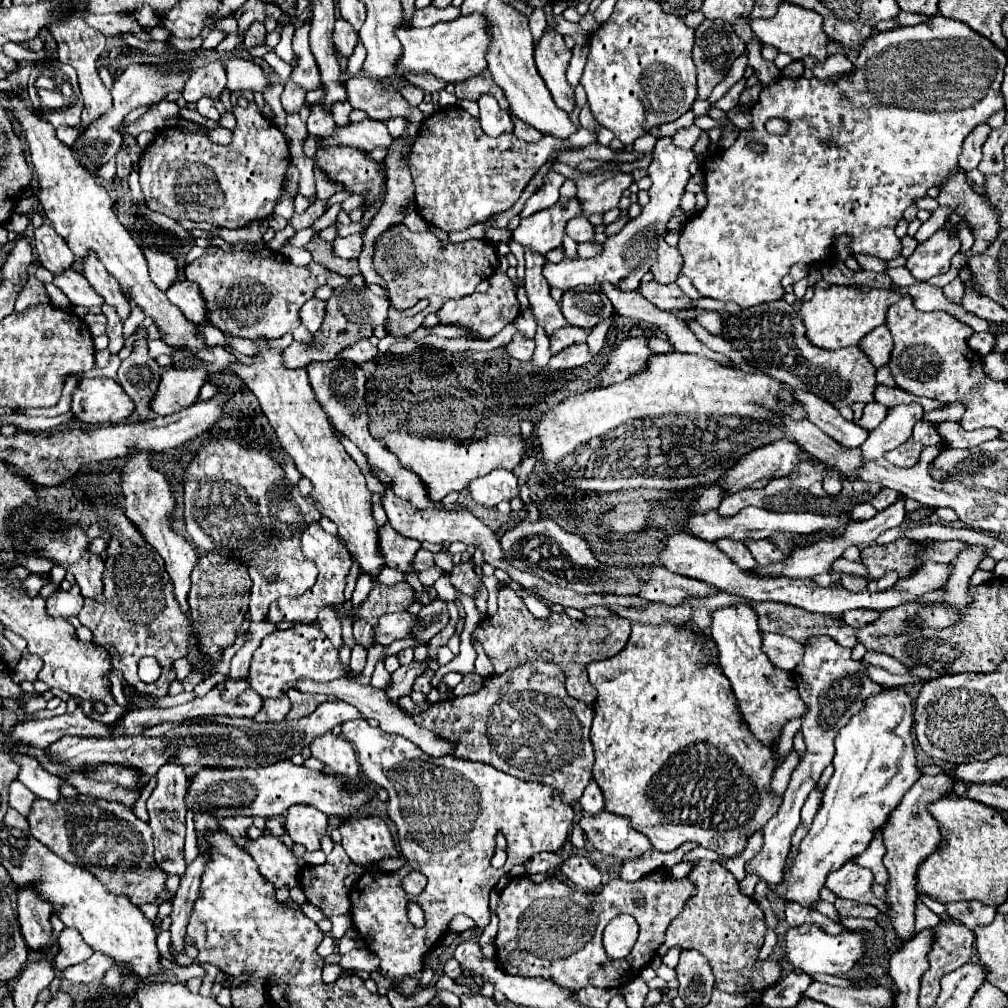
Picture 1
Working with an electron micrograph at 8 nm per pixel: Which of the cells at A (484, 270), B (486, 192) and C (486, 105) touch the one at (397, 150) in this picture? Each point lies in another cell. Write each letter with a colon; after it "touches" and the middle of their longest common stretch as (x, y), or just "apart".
A: touches (373, 252)
B: touches (410, 173)
C: apart

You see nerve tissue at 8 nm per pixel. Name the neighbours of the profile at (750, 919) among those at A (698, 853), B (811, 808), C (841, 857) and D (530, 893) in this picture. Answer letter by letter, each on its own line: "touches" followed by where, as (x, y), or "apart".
A: touches (705, 859)
B: apart
C: apart
D: touches (682, 907)

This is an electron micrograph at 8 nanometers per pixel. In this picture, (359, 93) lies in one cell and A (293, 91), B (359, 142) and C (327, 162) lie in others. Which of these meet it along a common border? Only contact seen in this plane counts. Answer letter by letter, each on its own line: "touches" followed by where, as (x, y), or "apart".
A: apart
B: touches (375, 119)
C: apart

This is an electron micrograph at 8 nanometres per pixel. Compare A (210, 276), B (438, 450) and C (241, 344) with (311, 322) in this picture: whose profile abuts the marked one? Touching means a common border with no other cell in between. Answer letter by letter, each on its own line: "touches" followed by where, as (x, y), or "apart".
A: touches (301, 307)
B: apart
C: apart

